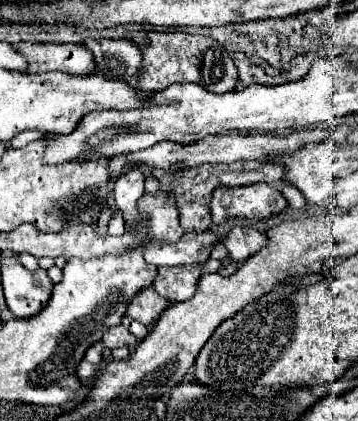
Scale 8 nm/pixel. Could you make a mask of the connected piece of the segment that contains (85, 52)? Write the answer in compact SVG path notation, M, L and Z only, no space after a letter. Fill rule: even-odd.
M17 43L27 61L27 73L61 71L67 75L91 75L95 71L93 53L85 45L55 45L55 43Z

